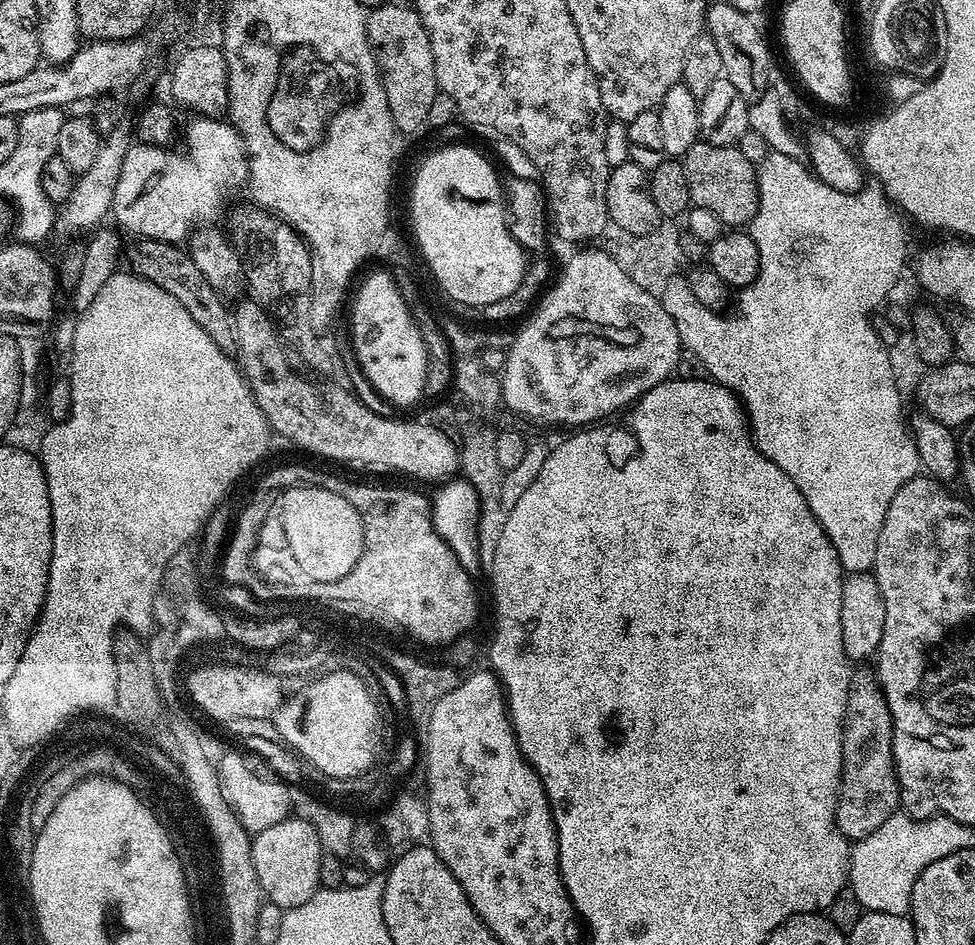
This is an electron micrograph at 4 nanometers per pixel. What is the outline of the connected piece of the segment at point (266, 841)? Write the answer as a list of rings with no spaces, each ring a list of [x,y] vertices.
[[[289,815],[287,820],[274,822],[274,826],[255,833],[251,837],[251,854],[252,875],[269,904],[285,910],[302,906],[320,888],[318,866],[322,851],[318,833],[303,815]]]

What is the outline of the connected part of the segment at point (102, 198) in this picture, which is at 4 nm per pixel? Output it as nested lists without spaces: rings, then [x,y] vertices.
[[[121,126],[113,130],[109,136],[103,137],[98,150],[98,158],[90,165],[90,170],[79,173],[75,177],[73,192],[69,200],[59,205],[54,225],[55,235],[76,236],[79,232],[87,233],[97,226],[105,223],[104,215],[107,217],[112,211],[114,202],[114,190],[118,186],[118,174],[122,174],[122,162],[126,162],[126,154],[132,149],[134,136],[127,127]]]

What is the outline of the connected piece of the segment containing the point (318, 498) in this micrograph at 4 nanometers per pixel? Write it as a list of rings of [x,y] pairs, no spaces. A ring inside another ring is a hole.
[[[290,488],[281,491],[279,502],[280,518],[285,527],[286,542],[293,551],[292,560],[306,570],[311,579],[322,582],[334,582],[338,578],[346,578],[350,570],[354,570],[358,558],[364,553],[364,527],[362,518],[346,498],[338,494],[330,494],[325,488]]]

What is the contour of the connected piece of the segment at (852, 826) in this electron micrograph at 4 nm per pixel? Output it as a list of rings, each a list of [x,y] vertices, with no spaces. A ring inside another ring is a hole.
[[[857,671],[848,687],[842,730],[842,774],[836,803],[836,828],[850,842],[874,834],[900,808],[900,783],[892,753],[890,708],[871,671]]]

